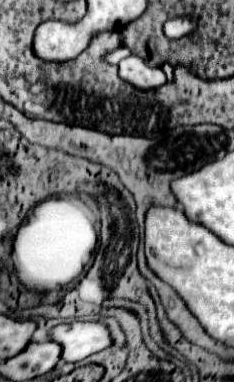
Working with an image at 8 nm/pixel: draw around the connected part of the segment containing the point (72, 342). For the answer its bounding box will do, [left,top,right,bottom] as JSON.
[52,321,114,361]

